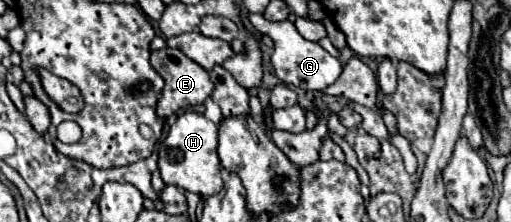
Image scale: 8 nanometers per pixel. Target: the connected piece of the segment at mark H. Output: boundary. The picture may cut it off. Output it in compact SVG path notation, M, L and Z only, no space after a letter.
M195 111L179 115L159 145L159 171L165 185L181 187L201 195L203 199L219 193L223 187L223 177L217 157L217 127Z

